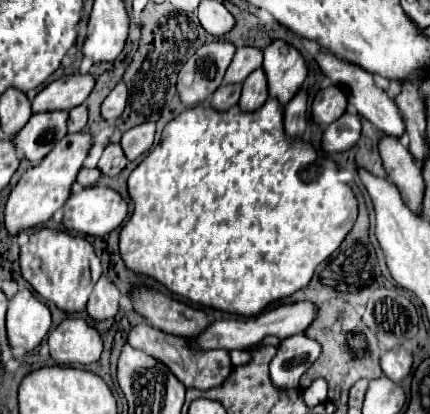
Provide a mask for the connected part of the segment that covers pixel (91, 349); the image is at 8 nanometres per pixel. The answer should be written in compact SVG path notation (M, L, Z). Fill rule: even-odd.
M82 317L64 319L48 335L50 355L58 365L90 365L100 359L102 339L98 327Z

